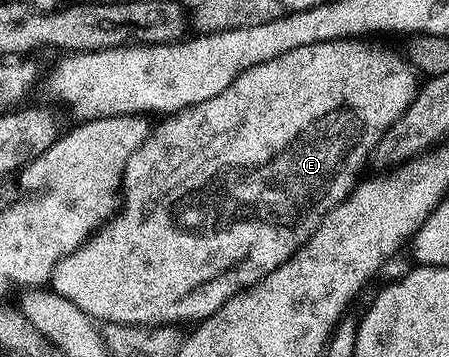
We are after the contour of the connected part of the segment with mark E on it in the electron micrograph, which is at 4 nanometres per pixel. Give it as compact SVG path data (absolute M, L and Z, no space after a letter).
M351 39L296 47L296 51L268 59L266 65L257 65L244 71L228 88L220 91L220 95L161 120L164 122L151 130L149 139L128 161L122 176L124 200L117 217L72 255L56 263L54 274L49 280L53 292L76 303L80 311L98 323L178 325L182 321L193 322L210 317L229 297L235 297L237 293L276 271L276 267L283 265L317 231L322 220L350 194L359 180L358 172L362 164L373 154L378 140L388 131L388 127L392 127L392 123L396 123L396 119L400 119L402 112L414 99L415 70L401 56L398 58L392 53L364 45L361 40Z

